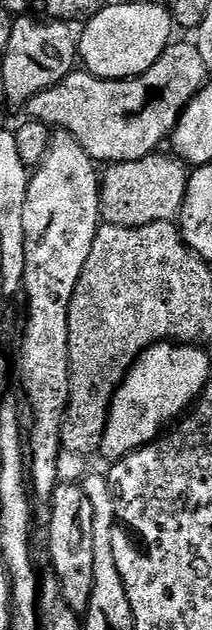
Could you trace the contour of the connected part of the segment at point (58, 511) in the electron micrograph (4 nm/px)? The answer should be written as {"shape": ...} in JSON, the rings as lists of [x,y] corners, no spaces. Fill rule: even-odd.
{"shape":[[[59,483],[48,500],[50,507],[50,563],[62,596],[72,610],[85,613],[96,581],[96,549],[92,549],[92,501],[78,483]]]}

